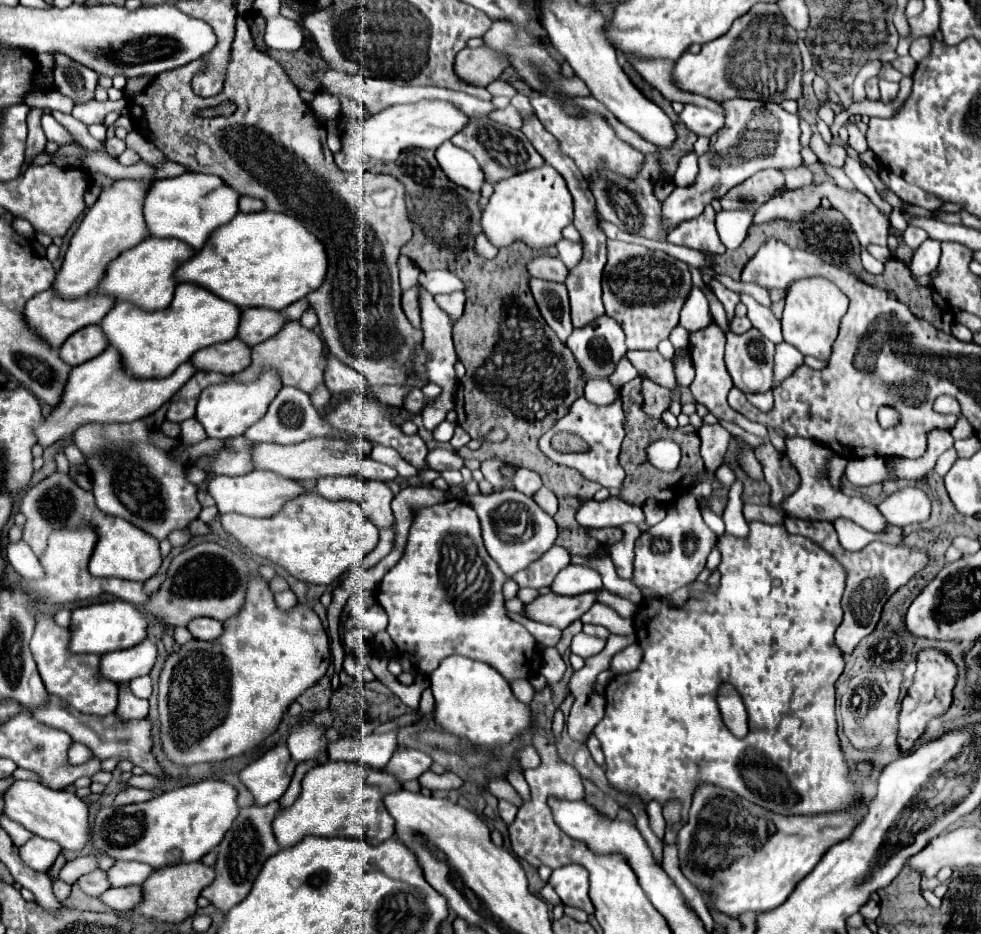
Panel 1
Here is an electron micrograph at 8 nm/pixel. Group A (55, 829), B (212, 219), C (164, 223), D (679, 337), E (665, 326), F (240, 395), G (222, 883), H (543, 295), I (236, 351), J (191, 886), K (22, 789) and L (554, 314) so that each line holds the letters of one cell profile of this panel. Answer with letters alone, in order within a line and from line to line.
A K
B C
D
E
F
G
H L
I
J

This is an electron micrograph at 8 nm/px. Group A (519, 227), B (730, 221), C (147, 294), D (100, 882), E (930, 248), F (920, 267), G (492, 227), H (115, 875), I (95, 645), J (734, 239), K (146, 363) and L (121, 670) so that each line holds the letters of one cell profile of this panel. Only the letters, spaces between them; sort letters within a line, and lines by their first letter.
A G
B J
C
D
E F
H
I
K
L

